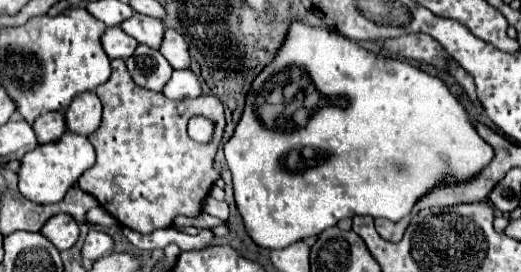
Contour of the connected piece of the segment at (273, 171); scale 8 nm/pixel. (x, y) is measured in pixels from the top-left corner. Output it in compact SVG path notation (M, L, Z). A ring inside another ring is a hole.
M294 20L284 48L280 48L276 60L268 64L268 72L280 72L284 78L280 98L274 98L272 88L274 104L280 102L278 106L306 110L306 100L316 100L316 112L312 112L308 124L296 128L296 132L280 132L280 128L268 128L268 124L256 116L256 104L246 100L234 136L224 146L234 182L236 208L248 236L260 248L288 248L290 244L306 240L308 236L318 236L326 228L336 226L342 218L352 218L356 214L388 218L394 222L402 220L424 192L430 192L442 182L470 180L494 156L492 146L478 136L464 106L450 94L440 78L430 76L404 60L368 52L354 40L328 32L326 28Z

